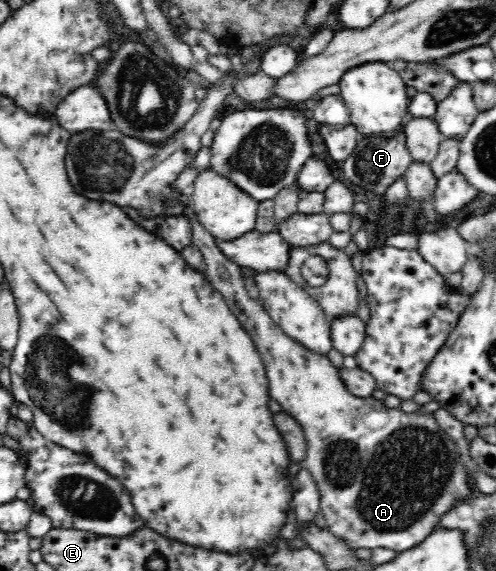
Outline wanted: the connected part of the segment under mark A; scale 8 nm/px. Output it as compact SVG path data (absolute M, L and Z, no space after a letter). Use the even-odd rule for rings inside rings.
M179 198L179 202L186 206L184 214L191 220L192 223L193 243L204 256L204 263L206 264L204 275L206 280L215 291L222 294L225 298L226 304L229 306L229 309L232 310L232 314L234 314L238 321L242 322L242 328L250 334L250 338L252 338L252 342L254 342L254 346L256 346L256 350L258 350L258 354L260 354L260 358L262 358L262 362L264 362L264 368L266 368L266 378L268 378L268 392L270 392L270 396L272 396L276 402L280 402L279 405L282 406L282 412L288 413L290 416L294 417L296 422L304 431L304 436L306 437L306 458L302 462L302 465L309 470L309 473L313 476L314 482L318 487L318 492L320 493L320 502L318 505L320 505L320 511L322 512L322 516L324 516L324 528L328 529L328 532L338 538L338 540L344 541L346 546L351 549L387 548L399 553L403 550L408 550L409 548L416 546L419 542L422 542L422 540L424 540L426 536L429 536L432 530L434 530L434 526L438 524L438 518L440 518L446 510L450 510L452 502L454 502L458 496L466 496L466 494L468 494L466 469L462 462L458 462L460 452L456 450L454 440L452 440L452 438L448 436L444 430L440 429L440 426L436 424L431 414L406 414L397 408L384 407L381 400L374 400L374 398L371 397L356 397L353 396L349 390L346 390L346 387L344 386L344 383L342 383L342 379L338 374L338 369L330 363L327 355L311 351L304 345L301 345L298 341L295 341L291 336L288 336L288 334L286 334L272 320L272 317L264 310L264 307L260 304L259 300L253 299L250 295L248 295L248 291L246 291L246 288L244 287L244 280L246 279L244 267L236 265L233 261L230 261L226 256L224 256L218 247L218 243L216 243L216 239L198 222L198 219L194 216L194 209L192 209L192 206L188 203L188 198ZM218 266L226 266L228 272L230 272L230 282L225 282L222 278L220 278L220 274L218 274Z

